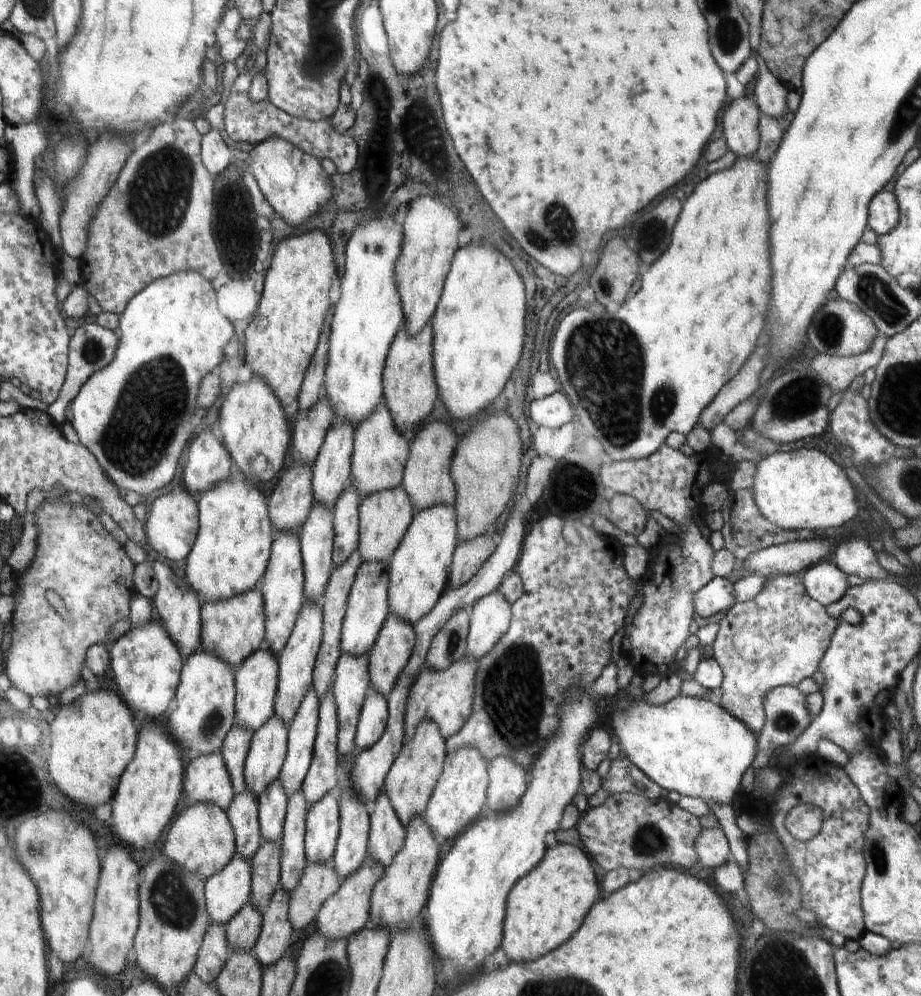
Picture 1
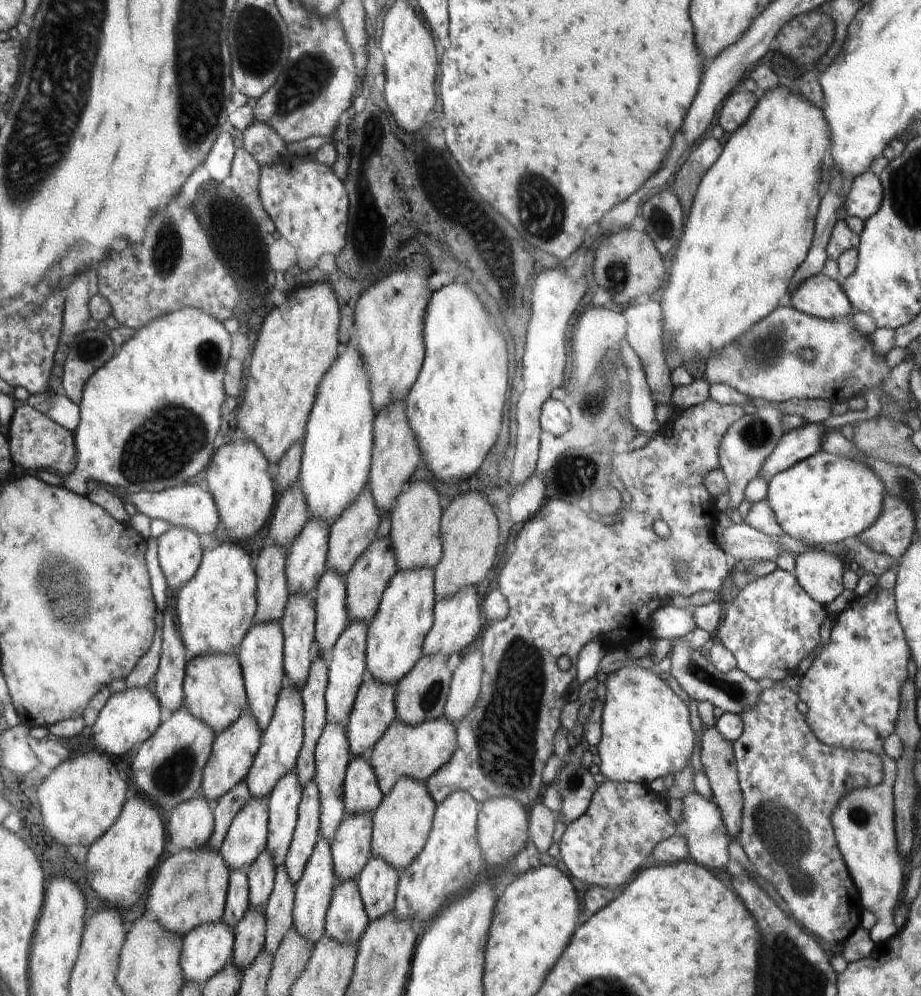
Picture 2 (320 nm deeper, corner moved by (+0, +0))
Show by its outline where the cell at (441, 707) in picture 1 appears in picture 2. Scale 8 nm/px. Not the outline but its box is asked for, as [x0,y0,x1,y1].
[368,718,457,796]

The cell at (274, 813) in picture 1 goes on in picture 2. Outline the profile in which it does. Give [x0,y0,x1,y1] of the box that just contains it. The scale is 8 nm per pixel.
[246,849,275,908]

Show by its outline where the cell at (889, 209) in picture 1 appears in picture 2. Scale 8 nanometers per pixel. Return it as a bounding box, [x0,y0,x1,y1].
[844,169,882,221]

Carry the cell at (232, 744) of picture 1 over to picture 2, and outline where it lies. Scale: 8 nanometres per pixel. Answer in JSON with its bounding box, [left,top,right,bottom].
[209,781,251,853]

